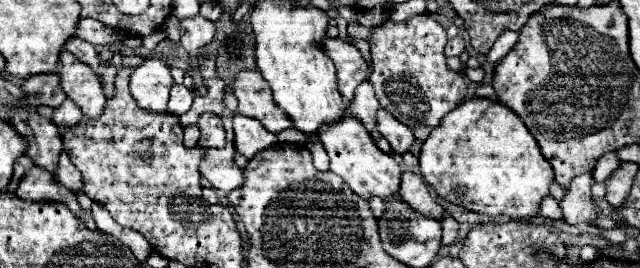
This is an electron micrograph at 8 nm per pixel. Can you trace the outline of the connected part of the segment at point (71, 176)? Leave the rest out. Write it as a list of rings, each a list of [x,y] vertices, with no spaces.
[[[66,153],[60,155],[60,163],[58,163],[58,171],[56,171],[56,179],[58,179],[58,183],[66,185],[66,187],[68,187],[70,191],[74,191],[74,193],[84,191],[84,183],[82,183],[80,171],[68,161],[68,155],[66,155]]]

